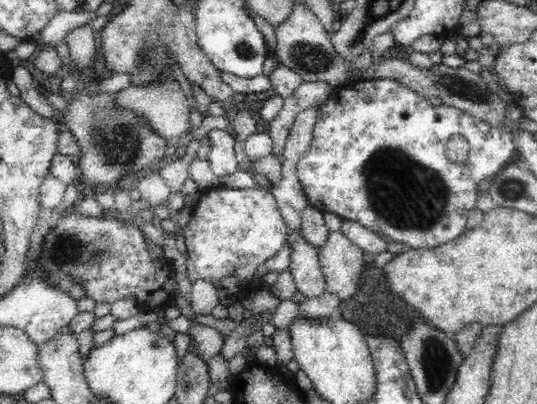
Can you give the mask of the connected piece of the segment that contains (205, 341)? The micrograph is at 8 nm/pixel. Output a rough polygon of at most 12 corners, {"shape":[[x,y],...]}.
{"shape":[[188,315],[189,351],[205,365],[221,352],[215,329]]}

